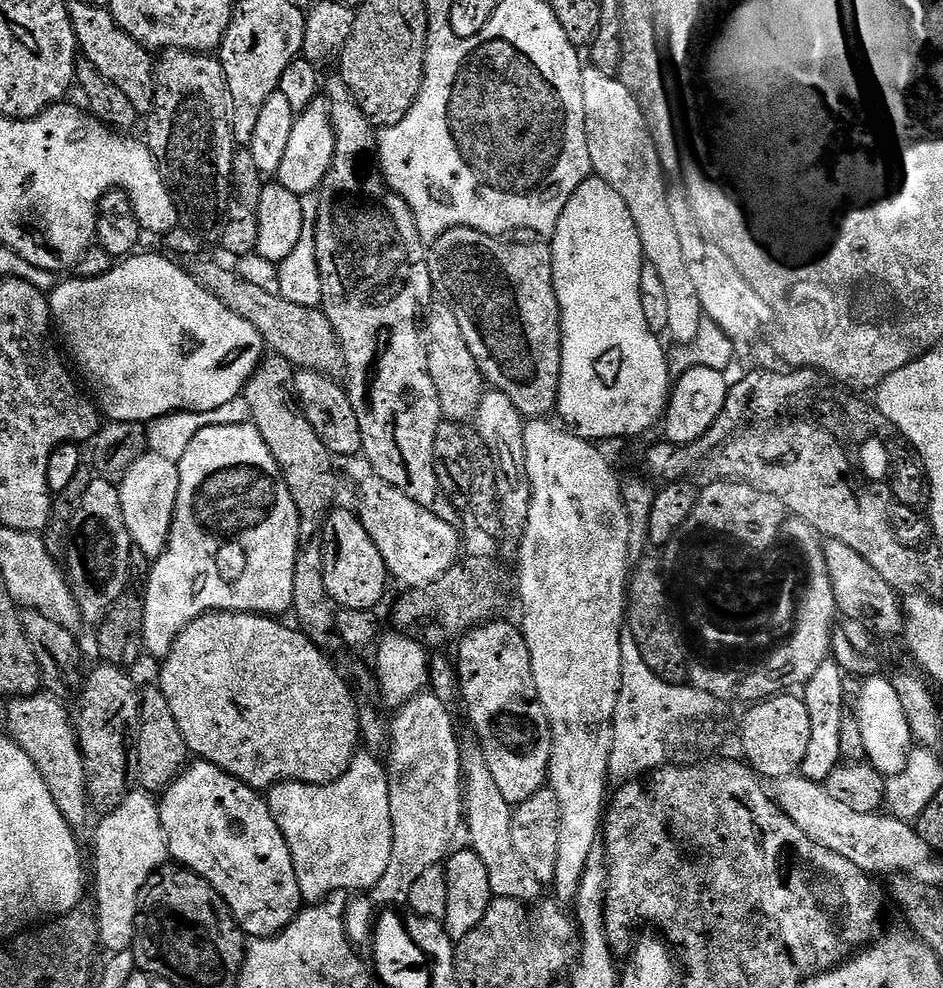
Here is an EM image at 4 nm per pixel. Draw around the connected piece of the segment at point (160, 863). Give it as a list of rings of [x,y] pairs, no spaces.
[[[133,790],[128,797],[107,813],[96,828],[96,908],[94,915],[101,936],[101,946],[109,953],[127,952],[136,940],[138,921],[142,916],[142,897],[148,881],[169,863],[168,839],[162,830],[159,803],[147,791]]]

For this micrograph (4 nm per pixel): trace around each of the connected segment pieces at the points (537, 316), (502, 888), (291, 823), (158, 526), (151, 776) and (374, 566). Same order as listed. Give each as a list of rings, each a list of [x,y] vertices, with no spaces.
[[[451,228],[442,233],[437,240],[431,241],[430,251],[428,253],[428,265],[432,271],[432,287],[438,293],[439,299],[443,300],[445,304],[450,305],[454,310],[454,318],[458,318],[458,326],[462,326],[462,338],[466,338],[466,346],[470,346],[470,354],[474,354],[474,362],[478,362],[480,372],[484,376],[485,381],[495,391],[506,394],[506,398],[510,398],[510,402],[514,402],[514,406],[520,411],[521,416],[525,418],[544,418],[549,415],[556,407],[556,399],[558,398],[558,386],[560,385],[560,363],[562,362],[562,350],[560,349],[560,307],[558,306],[558,298],[556,291],[552,285],[552,250],[547,243],[536,242],[540,244],[507,244],[509,241],[504,238],[497,238],[494,236],[487,236],[473,228]]]
[[[469,738],[461,741],[460,763],[462,783],[464,785],[463,823],[468,828],[468,840],[471,851],[482,858],[486,865],[486,874],[490,874],[490,890],[493,897],[501,896],[511,900],[536,902],[541,899],[542,885],[522,858],[518,858],[518,850],[514,850],[512,837],[513,805],[502,798],[498,784],[494,780],[492,768],[486,765],[485,752],[481,750],[478,740]]]
[[[368,750],[357,751],[352,767],[329,784],[303,784],[286,780],[267,789],[268,809],[278,822],[292,855],[294,874],[298,878],[301,901],[309,905],[319,904],[333,894],[357,894],[371,890],[390,865],[392,828],[390,810],[390,786],[383,763],[380,764]]]
[[[147,451],[144,455],[139,456],[134,462],[134,466],[130,466],[130,470],[126,470],[126,474],[119,481],[122,516],[126,518],[126,530],[130,530],[133,545],[142,550],[148,561],[156,561],[168,547],[168,529],[172,527],[172,516],[176,512],[179,481],[179,463],[171,461],[170,458],[162,458],[161,454],[152,451]]]
[[[159,686],[144,688],[140,697],[140,734],[136,749],[138,750],[138,784],[141,789],[152,794],[163,793],[168,785],[184,771],[190,760],[182,730],[178,730],[176,721],[178,713],[173,701]]]
[[[340,506],[333,507],[323,523],[323,534],[325,590],[328,592],[332,604],[339,606],[341,609],[348,608],[356,611],[379,609],[379,604],[384,600],[384,591],[387,590],[388,584],[390,585],[388,567],[378,550],[378,546],[374,546],[374,538],[370,538],[370,534],[360,520],[359,515],[355,511],[347,512]]]

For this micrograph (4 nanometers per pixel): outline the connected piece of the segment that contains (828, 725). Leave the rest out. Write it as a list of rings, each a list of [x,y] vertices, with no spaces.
[[[829,658],[818,667],[814,678],[803,685],[802,698],[806,702],[806,710],[810,710],[810,746],[806,750],[799,775],[808,780],[827,781],[829,774],[842,763],[840,755],[844,752],[844,681],[845,672]]]

